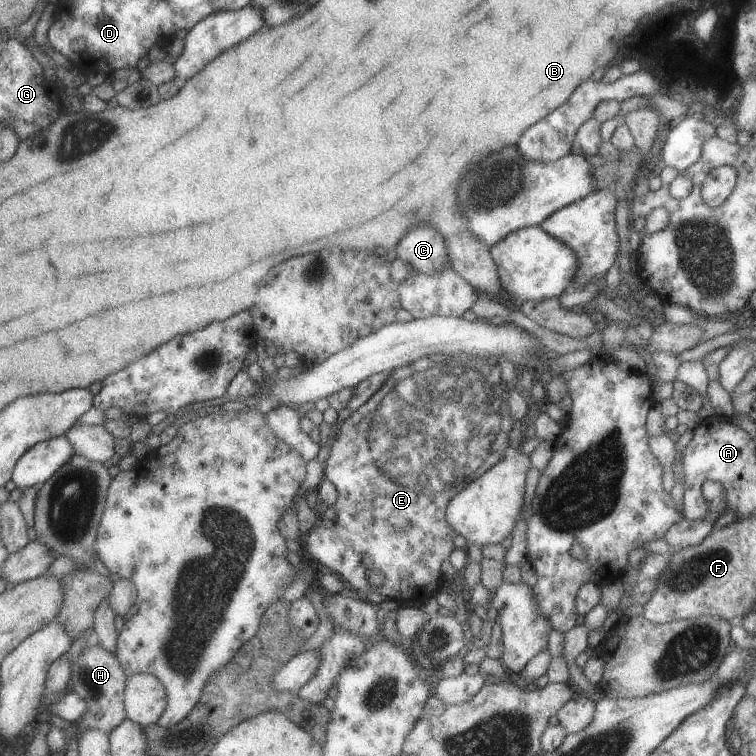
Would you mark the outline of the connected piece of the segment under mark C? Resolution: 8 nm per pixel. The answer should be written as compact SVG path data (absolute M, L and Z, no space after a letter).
M429 225L410 227L394 251L396 258L411 271L426 275L439 271L449 262L443 237Z

